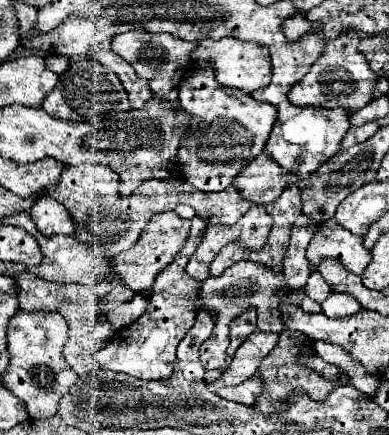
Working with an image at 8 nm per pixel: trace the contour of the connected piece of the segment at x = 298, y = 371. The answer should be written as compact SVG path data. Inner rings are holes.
M285 329L285 331L279 335L279 345L261 361L259 377L265 381L265 385L269 385L269 393L261 395L261 397L257 399L257 405L255 405L255 407L261 409L263 413L271 413L273 409L279 407L279 403L285 399L285 395L287 395L289 391L297 389L297 387L301 387L303 391L307 391L313 401L323 403L333 389L337 389L337 387L341 387L341 385L345 383L345 381L341 381L341 377L339 377L339 381L325 381L319 373L315 373L315 371L311 371L309 367L305 367L305 365L299 363L299 361L305 361L305 359L309 359L309 357L313 357L313 355L315 355L313 341L309 341L303 333Z

